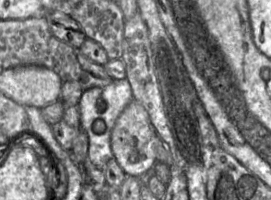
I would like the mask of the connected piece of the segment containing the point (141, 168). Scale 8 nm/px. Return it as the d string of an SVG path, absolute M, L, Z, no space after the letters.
M132 100L119 115L111 134L113 156L127 176L140 178L154 167L157 162L157 136L147 110Z

